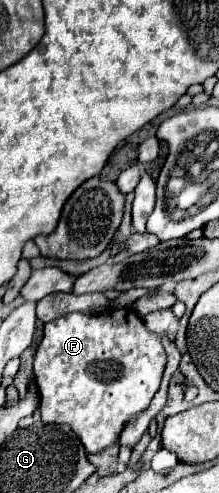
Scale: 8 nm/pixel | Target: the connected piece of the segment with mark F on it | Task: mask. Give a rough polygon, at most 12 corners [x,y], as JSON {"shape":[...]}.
{"shape":[[131,308],[45,324],[45,424],[89,454],[149,408],[161,340]]}

